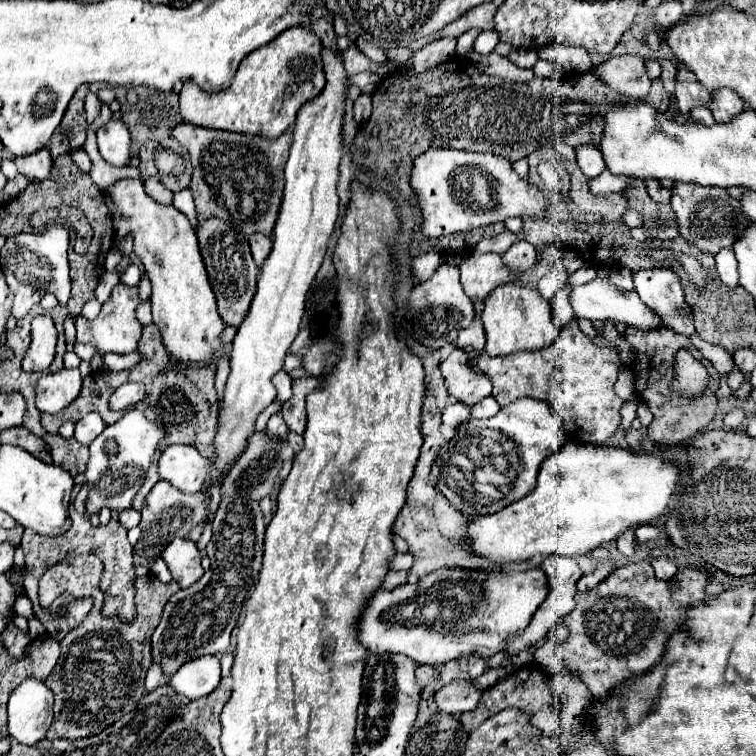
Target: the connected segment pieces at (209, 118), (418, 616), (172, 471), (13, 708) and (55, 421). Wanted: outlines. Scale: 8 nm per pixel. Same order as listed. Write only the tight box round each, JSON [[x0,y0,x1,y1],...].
[[179,27,325,139],[357,569,549,665],[157,445,209,493],[9,679,53,745],[41,412,66,435]]

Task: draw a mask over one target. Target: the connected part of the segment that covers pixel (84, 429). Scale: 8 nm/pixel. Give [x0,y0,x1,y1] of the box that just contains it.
[75,413,105,445]

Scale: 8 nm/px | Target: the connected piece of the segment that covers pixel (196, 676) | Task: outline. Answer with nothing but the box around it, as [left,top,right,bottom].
[169,655,221,701]

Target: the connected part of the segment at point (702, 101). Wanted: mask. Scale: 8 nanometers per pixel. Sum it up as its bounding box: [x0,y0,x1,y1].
[675,63,711,115]

